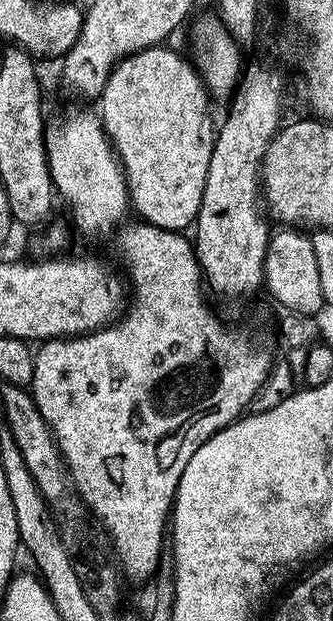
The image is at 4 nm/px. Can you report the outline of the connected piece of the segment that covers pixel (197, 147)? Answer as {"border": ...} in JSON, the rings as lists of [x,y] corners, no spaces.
{"border":[[[155,47],[133,53],[114,66],[100,98],[100,116],[102,128],[126,173],[133,212],[138,212],[142,216],[139,218],[147,225],[186,231],[197,222],[200,203],[204,199],[204,183],[208,179],[208,163],[212,159],[216,121],[210,118],[211,94],[199,70],[191,62],[190,66],[180,54],[166,48],[170,47]]]}

